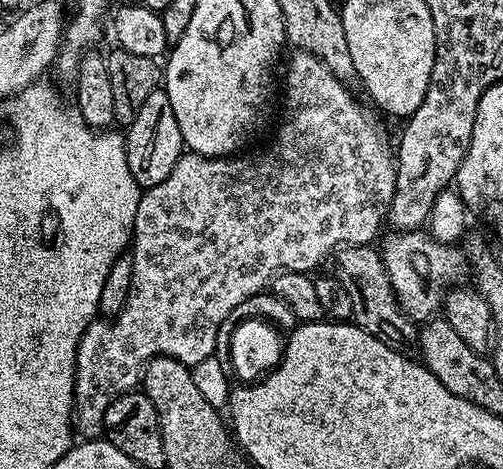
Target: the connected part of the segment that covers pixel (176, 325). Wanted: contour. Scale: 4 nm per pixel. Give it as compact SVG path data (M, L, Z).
M299 50L291 53L292 61L288 64L288 73L284 76L284 120L276 141L265 152L257 156L244 156L236 154L231 158L213 158L199 156L196 152L185 151L180 161L170 170L170 174L153 188L147 189L141 195L136 211L136 220L132 224L130 237L130 255L134 274L130 282L130 294L126 298L126 306L117 316L107 320L104 318L93 319L88 329L82 334L76 351L76 377L74 378L74 428L81 437L88 438L92 432L104 423L104 412L112 400L117 400L124 392L131 392L141 383L144 365L154 356L169 356L178 362L189 366L202 362L206 357L216 351L218 326L226 322L226 314L234 310L234 306L242 306L246 298L256 296L271 285L274 277L283 272L311 273L320 263L327 261L337 248L354 244L371 245L376 235L381 235L380 227L385 227L388 211L394 198L396 189L396 166L394 163L393 149L388 149L380 128L368 117L368 112L351 96L349 85L344 84L318 59L314 54Z

